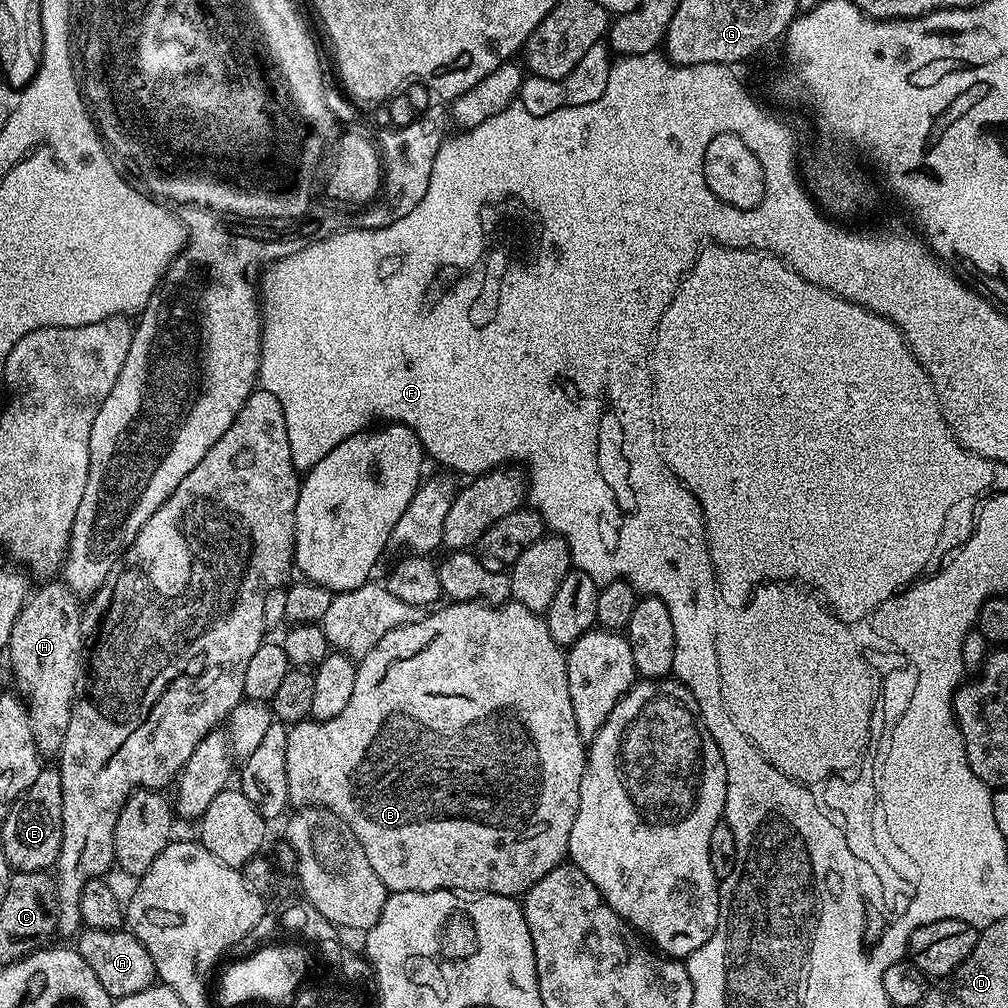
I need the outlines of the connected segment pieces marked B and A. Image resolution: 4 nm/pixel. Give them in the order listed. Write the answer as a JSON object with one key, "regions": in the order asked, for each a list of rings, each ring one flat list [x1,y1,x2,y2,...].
{"regions":[[[462,600,445,605,445,608,432,610,437,612,429,611,418,622,390,630,370,654,359,657,354,694,342,714,329,720,309,718,289,727,286,738,288,802,293,809,328,808,342,818,342,822,354,830,354,838,358,838,366,850,366,858,370,858,370,866,374,866,374,874,382,878,389,893,446,890,461,894,493,892,495,896,520,898,539,880,546,878,550,870,565,863,570,830,578,814,586,741,578,734,578,722,574,722,566,652,561,644,550,638,547,619,521,604]],[[84,928,75,937,74,947,78,954,82,954,82,958,86,958,90,970,94,970,98,982,102,982,102,990,106,990,113,1001,126,998,130,994,138,994,157,983,154,958,150,958,146,946,142,946,142,942,131,931,119,928]]]}

